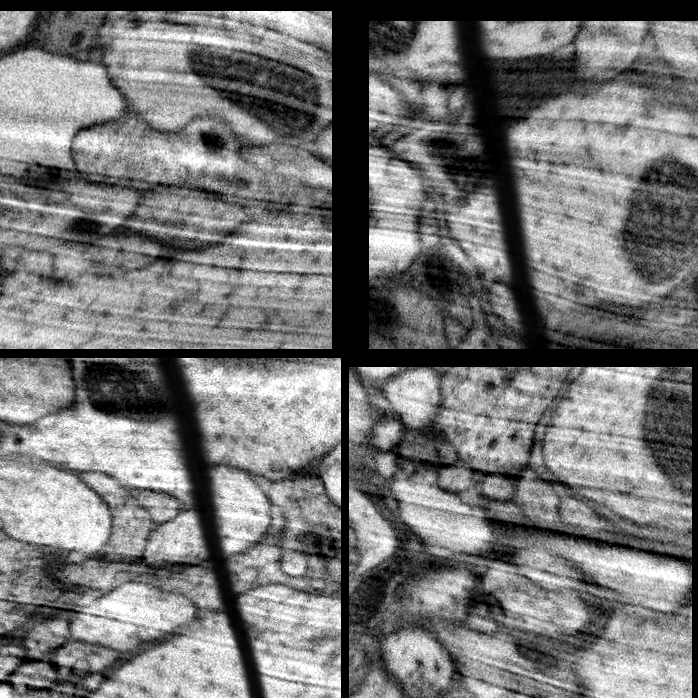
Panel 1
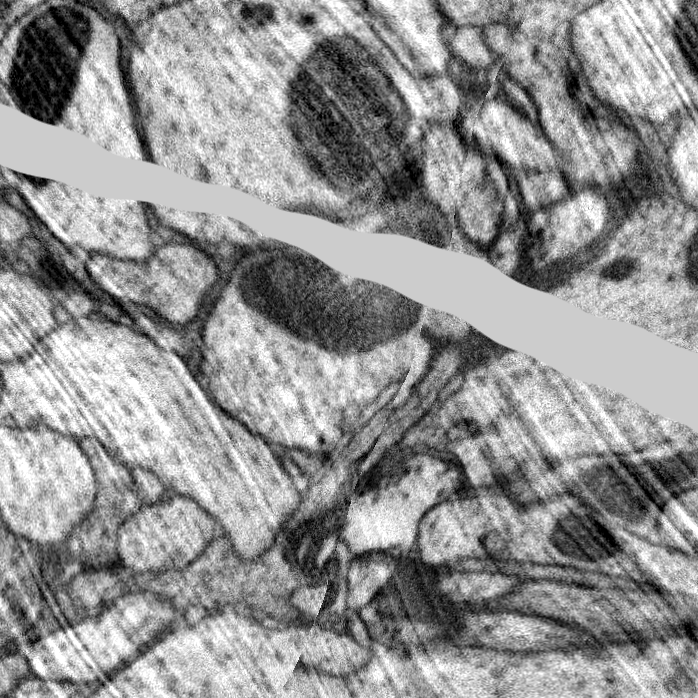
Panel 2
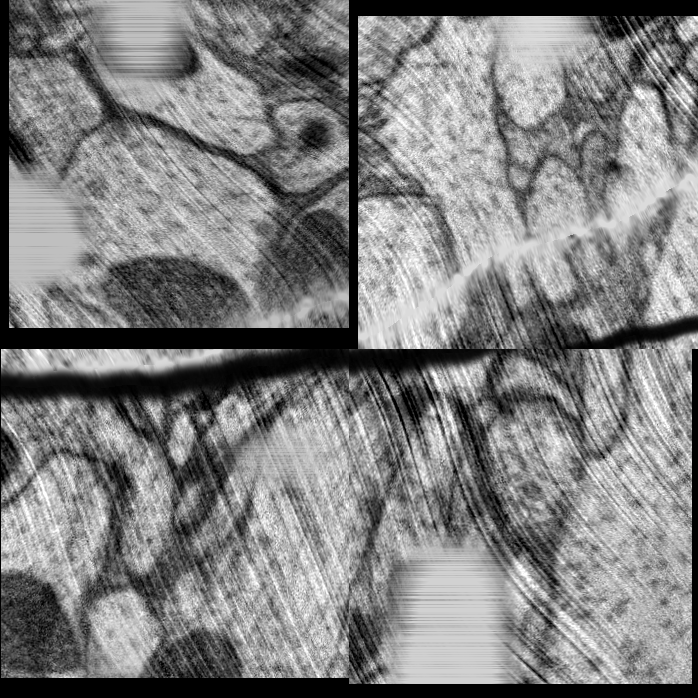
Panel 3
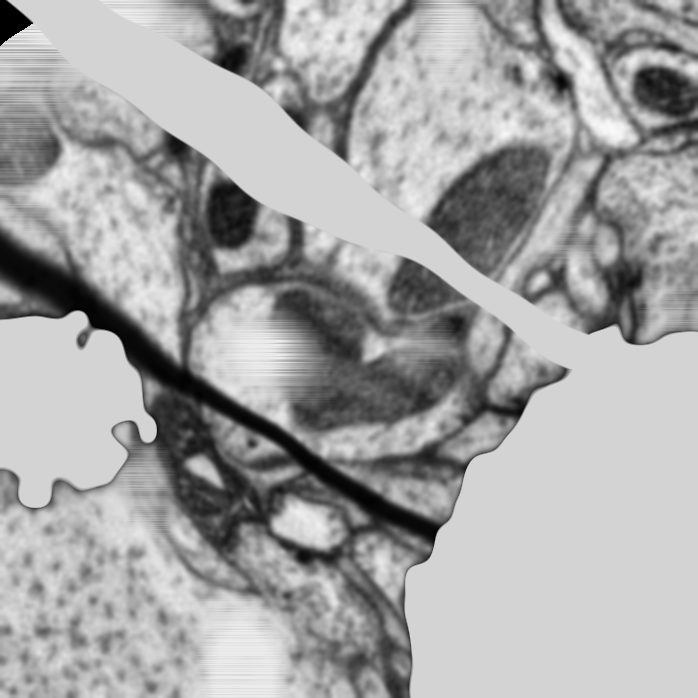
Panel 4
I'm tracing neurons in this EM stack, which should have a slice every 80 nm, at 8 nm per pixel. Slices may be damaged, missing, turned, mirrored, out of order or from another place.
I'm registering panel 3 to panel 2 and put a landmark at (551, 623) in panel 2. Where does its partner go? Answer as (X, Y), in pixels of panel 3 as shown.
(514, 582)

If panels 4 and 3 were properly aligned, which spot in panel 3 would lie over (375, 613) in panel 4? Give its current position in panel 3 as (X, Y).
(473, 493)

